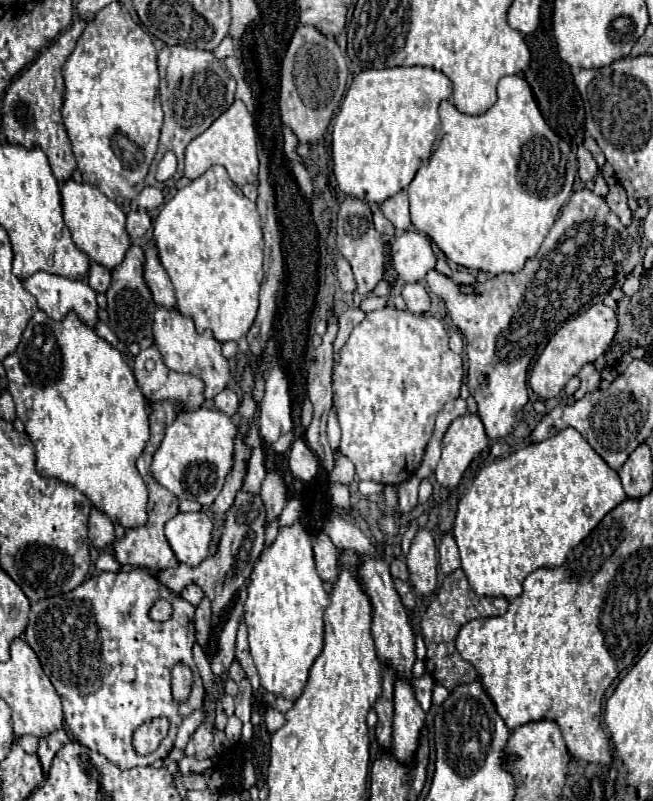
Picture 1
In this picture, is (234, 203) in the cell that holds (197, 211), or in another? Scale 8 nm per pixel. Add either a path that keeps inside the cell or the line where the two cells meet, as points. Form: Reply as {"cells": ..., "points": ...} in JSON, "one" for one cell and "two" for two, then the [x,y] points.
{"cells":"one","points":[[224,205]]}

